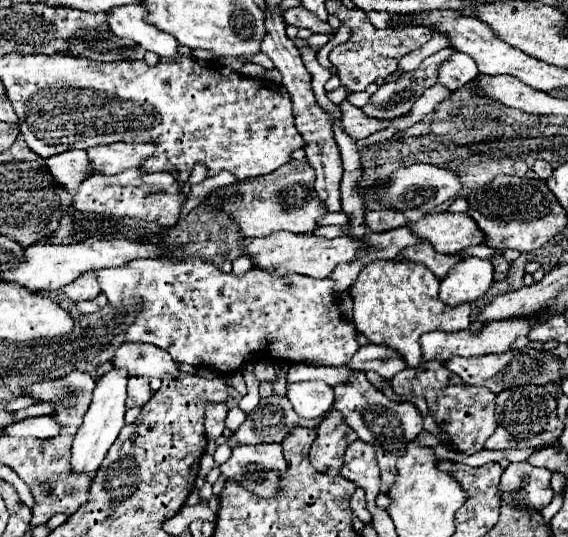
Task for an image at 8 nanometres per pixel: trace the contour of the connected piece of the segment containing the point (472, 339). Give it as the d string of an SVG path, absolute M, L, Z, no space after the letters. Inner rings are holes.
M512 318L512 320L500 320L500 322L492 322L486 324L480 332L470 332L470 330L462 330L462 332L426 332L420 338L420 346L422 346L422 360L438 360L438 362L446 362L452 356L484 356L484 354L500 354L500 352L508 352L512 342L520 336L528 336L530 328L536 324L536 320L528 320L528 318Z

